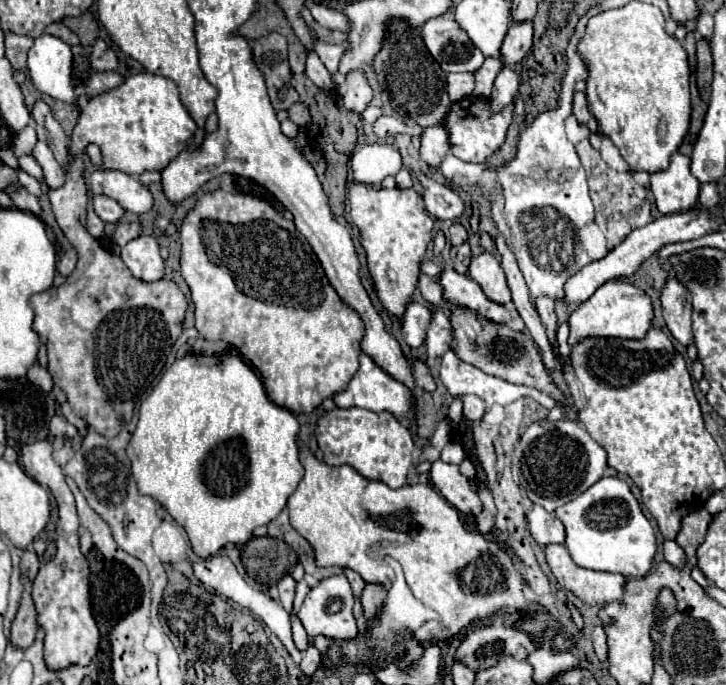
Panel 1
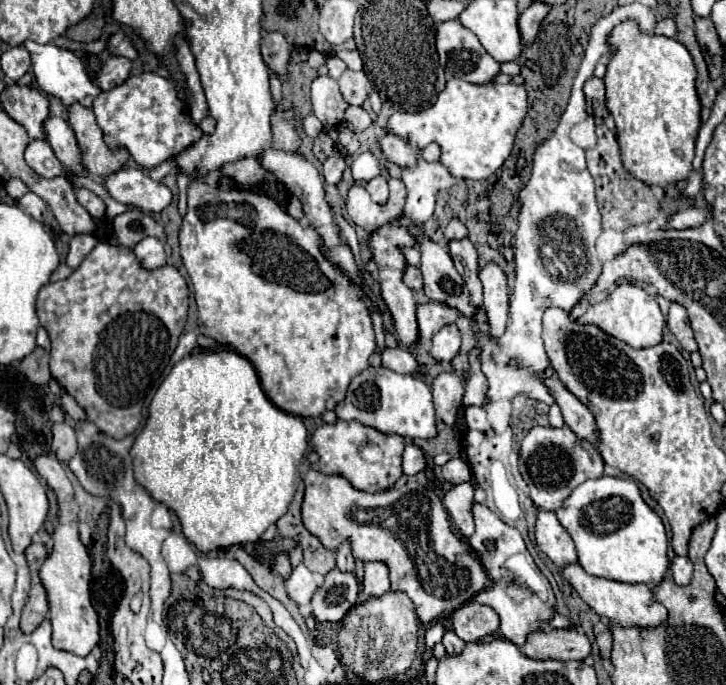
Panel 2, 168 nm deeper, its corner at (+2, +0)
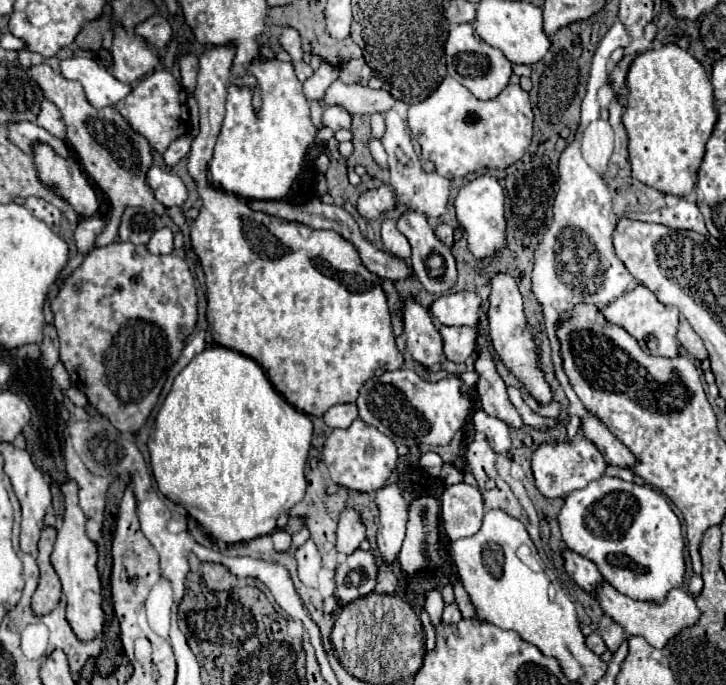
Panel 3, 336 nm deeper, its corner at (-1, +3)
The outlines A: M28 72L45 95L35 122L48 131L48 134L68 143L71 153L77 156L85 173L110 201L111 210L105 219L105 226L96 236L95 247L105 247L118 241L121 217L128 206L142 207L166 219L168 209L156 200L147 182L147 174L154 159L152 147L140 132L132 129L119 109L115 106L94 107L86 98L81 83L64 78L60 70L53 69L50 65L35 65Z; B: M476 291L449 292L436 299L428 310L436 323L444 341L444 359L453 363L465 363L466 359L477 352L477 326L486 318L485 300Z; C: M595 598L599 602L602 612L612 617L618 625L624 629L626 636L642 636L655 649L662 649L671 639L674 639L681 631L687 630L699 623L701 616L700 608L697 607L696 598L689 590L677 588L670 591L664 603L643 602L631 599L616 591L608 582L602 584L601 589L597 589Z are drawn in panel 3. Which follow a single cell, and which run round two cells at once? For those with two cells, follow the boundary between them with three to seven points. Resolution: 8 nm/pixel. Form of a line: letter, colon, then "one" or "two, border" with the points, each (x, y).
A: two, border (45, 100), (51, 100), (56, 105), (64, 123), (65, 139)
B: two, border (438, 325), (443, 323), (446, 325), (466, 325), (476, 328)
C: one

